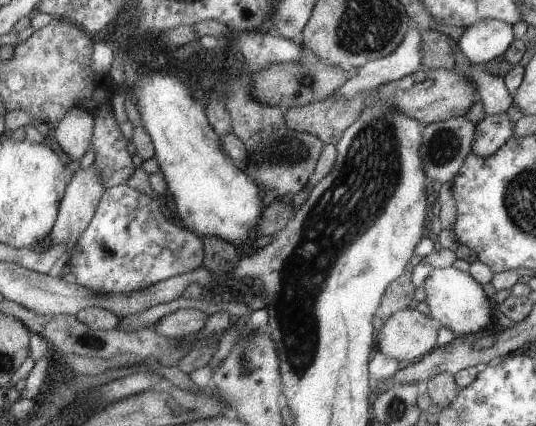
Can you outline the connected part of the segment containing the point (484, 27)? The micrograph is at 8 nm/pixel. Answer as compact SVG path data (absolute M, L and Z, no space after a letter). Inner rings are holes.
M481 20L465 29L458 45L466 59L477 65L501 58L513 39L512 25L499 20Z

